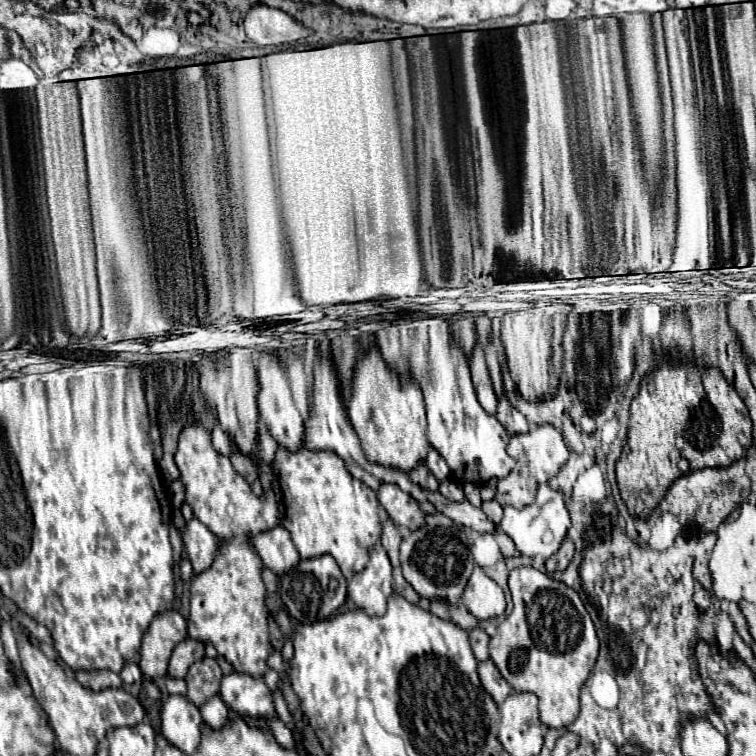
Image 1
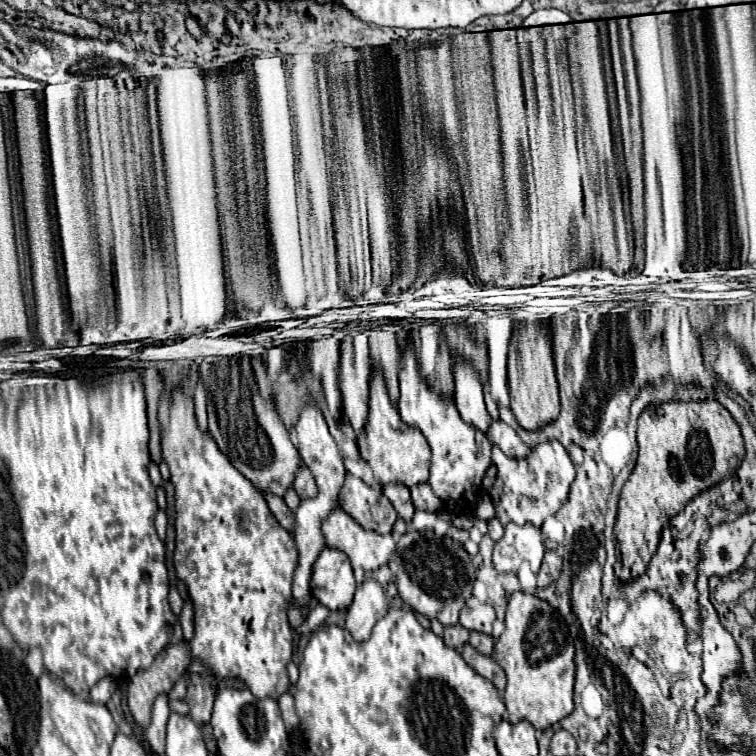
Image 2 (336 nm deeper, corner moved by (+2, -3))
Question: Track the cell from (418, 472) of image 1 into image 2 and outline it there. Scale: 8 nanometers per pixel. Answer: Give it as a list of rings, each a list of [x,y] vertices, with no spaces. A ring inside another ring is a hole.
[[[391,484],[391,486],[383,486],[383,494],[391,500],[399,518],[403,518],[405,524],[411,524],[415,510],[413,510],[413,504],[411,504],[409,488],[405,488],[403,484]]]

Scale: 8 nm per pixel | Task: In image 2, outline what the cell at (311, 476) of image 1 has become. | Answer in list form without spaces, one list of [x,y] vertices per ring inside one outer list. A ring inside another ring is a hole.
[[[335,510],[323,522],[323,536],[329,548],[345,552],[353,568],[365,572],[377,570],[395,556],[395,540],[391,534],[377,534],[363,530],[349,514]]]

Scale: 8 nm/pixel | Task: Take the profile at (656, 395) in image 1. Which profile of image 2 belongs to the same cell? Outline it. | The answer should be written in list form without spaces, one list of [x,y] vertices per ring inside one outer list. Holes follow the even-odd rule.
[[[667,402],[659,406],[647,406],[639,416],[637,428],[637,442],[639,442],[639,458],[623,486],[621,500],[619,500],[619,514],[615,522],[617,546],[621,552],[621,582],[631,582],[633,578],[641,576],[647,570],[651,556],[657,550],[661,540],[661,530],[669,524],[669,520],[685,508],[685,504],[695,498],[699,492],[709,490],[717,482],[729,476],[729,460],[737,456],[739,460],[745,456],[743,438],[739,426],[731,418],[731,414],[717,402]]]

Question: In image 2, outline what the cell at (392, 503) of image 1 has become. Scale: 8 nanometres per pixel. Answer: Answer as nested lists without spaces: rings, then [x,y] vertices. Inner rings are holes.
[[[347,474],[339,502],[341,508],[365,530],[379,534],[389,534],[393,530],[393,522],[397,520],[395,508],[381,490],[367,486],[363,480]]]

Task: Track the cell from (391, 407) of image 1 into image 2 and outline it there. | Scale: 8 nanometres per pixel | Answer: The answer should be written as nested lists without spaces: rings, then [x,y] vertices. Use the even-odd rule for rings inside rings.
[[[379,370],[371,376],[371,392],[369,392],[369,418],[359,434],[359,452],[361,458],[369,464],[373,470],[373,476],[383,484],[405,484],[407,488],[415,484],[423,484],[429,480],[429,466],[431,466],[431,448],[425,440],[425,436],[413,428],[407,426],[401,418],[397,408],[393,408],[383,374]]]

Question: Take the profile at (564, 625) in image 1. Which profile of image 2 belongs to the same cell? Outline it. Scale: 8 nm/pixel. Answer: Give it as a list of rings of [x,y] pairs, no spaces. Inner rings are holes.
[[[515,592],[509,598],[505,616],[505,632],[497,640],[493,660],[507,674],[507,688],[503,702],[509,712],[509,722],[529,720],[537,730],[551,728],[573,712],[573,682],[575,682],[575,648],[569,630],[559,612],[545,600]]]

